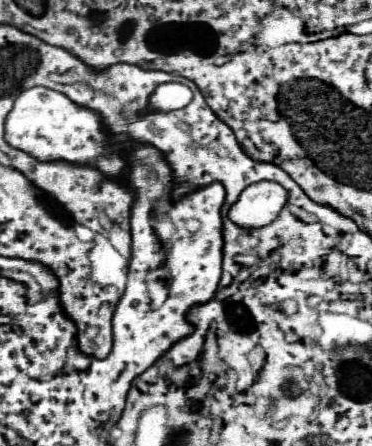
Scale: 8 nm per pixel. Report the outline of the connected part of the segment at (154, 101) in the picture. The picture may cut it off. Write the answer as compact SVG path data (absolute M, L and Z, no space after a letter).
M163 83L151 95L151 107L157 111L173 111L185 107L193 99L193 93L187 85L181 83Z

